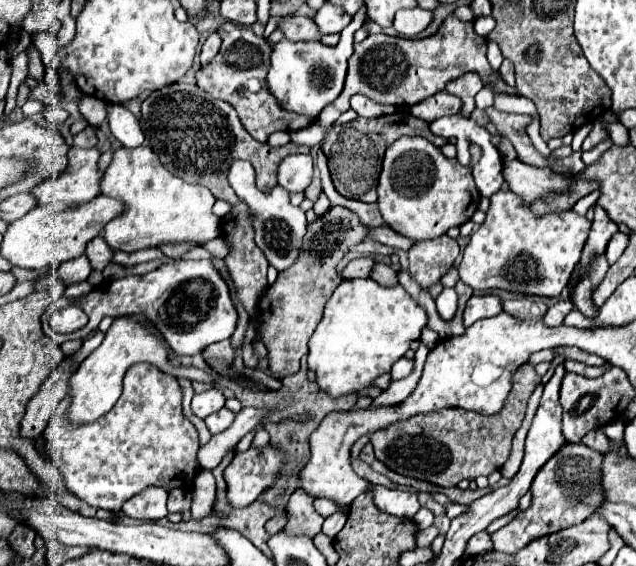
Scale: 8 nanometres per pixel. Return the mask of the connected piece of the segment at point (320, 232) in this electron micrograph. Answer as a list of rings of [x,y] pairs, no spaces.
[[[331,207],[325,215],[315,217],[315,221],[307,223],[307,233],[303,237],[303,253],[299,253],[295,265],[279,273],[277,281],[267,287],[257,305],[257,321],[263,343],[269,351],[269,371],[283,379],[299,371],[301,357],[309,351],[307,343],[321,321],[323,307],[331,297],[333,289],[341,283],[337,273],[339,261],[345,253],[367,237],[367,225],[359,221],[357,213],[351,209]]]

